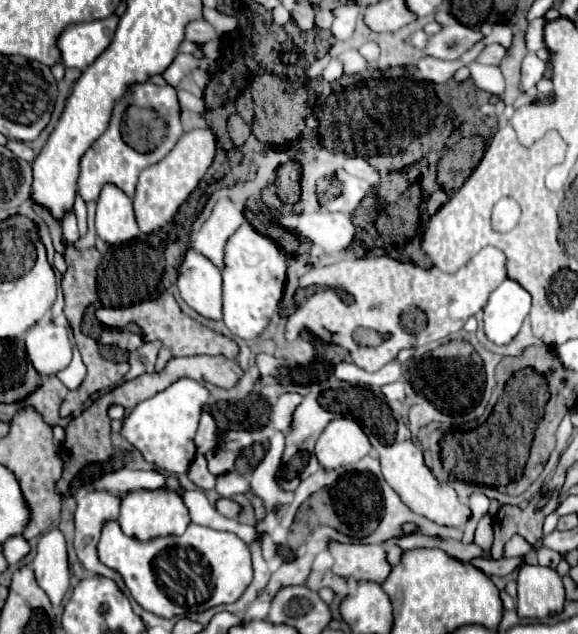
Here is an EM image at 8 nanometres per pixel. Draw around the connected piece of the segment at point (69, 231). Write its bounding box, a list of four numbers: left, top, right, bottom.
[61,212,79,246]

